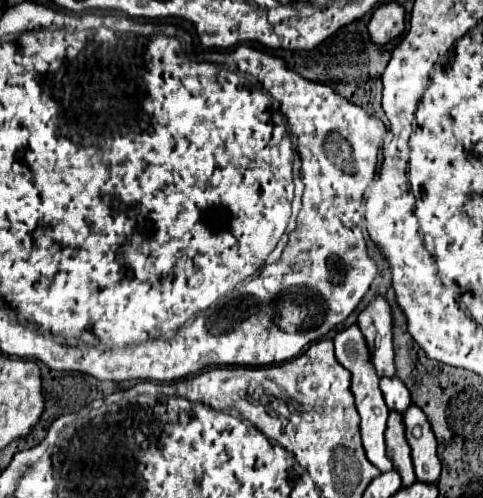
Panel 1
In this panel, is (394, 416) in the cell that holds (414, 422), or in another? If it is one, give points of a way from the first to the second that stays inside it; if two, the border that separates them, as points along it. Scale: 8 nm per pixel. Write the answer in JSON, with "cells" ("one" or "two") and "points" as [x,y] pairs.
{"cells":"two","points":[[402,413],[403,422],[405,423],[405,436],[411,449],[411,458],[417,481]]}

